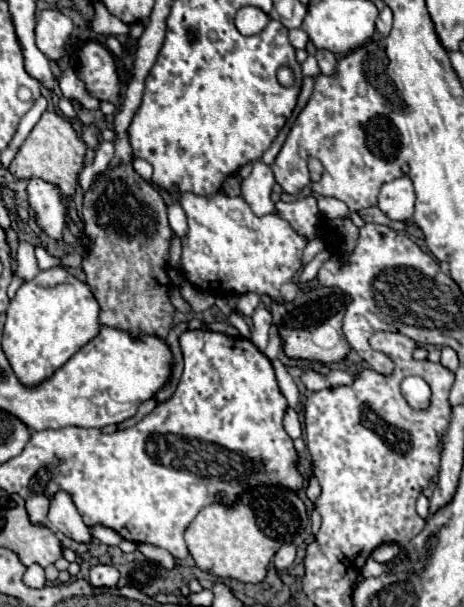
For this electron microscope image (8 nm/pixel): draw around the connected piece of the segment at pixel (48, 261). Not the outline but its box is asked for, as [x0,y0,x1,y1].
[36,248,60,270]

